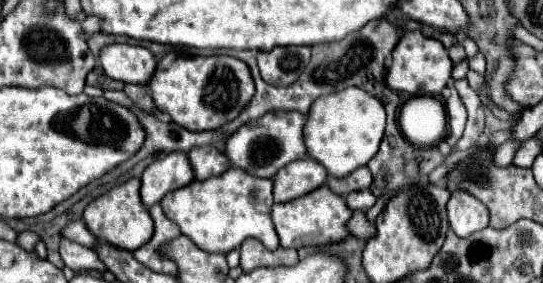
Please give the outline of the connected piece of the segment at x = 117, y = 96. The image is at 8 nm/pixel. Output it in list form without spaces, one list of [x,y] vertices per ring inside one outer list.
[[[106,90],[103,94],[107,100],[118,103],[124,107],[130,108],[133,104],[123,90]]]

